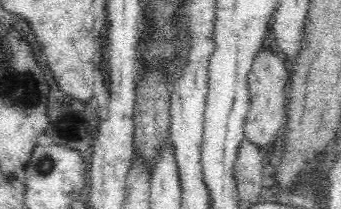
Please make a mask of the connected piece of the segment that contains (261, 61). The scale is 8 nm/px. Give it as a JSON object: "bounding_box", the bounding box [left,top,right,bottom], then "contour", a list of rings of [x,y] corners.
{"bounding_box":[244,47,288,147],"contour":[[[263,47],[258,51],[248,76],[249,109],[245,117],[244,135],[251,143],[266,147],[274,141],[276,133],[284,125],[287,112],[288,71],[284,59],[274,53],[272,47]]]}

